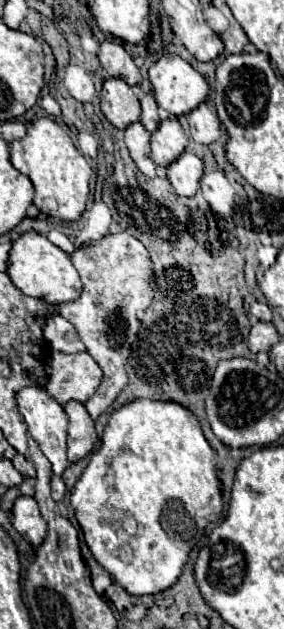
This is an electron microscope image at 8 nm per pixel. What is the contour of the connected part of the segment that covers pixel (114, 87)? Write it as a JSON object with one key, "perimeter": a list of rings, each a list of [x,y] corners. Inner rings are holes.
{"perimeter":[[[109,78],[103,82],[101,90],[101,110],[105,118],[119,130],[125,130],[129,124],[139,122],[141,106],[131,86],[121,78]]]}

